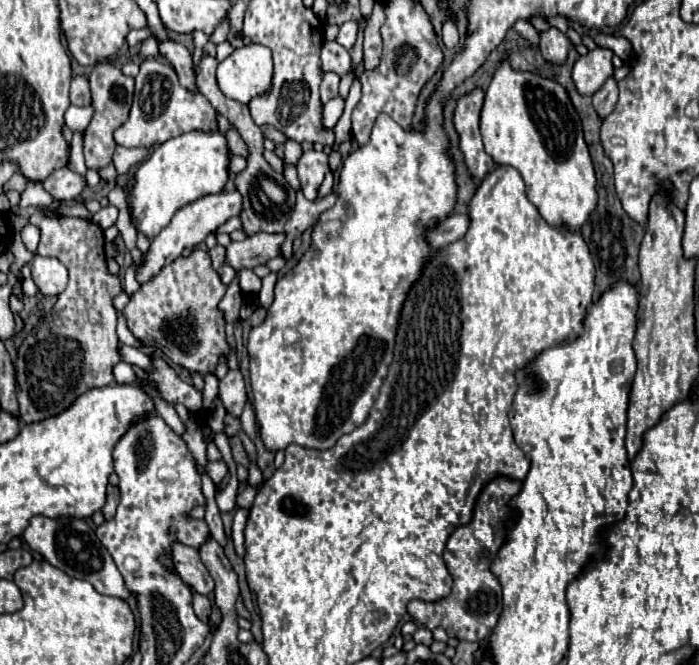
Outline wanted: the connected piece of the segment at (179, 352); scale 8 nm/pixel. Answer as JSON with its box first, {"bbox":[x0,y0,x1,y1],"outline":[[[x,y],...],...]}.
{"bbox":[123,249,231,377],"outline":[[[195,249],[189,257],[181,257],[175,259],[173,263],[165,265],[157,279],[153,279],[153,283],[145,283],[145,287],[141,287],[131,301],[127,303],[127,307],[123,309],[125,317],[127,317],[127,325],[131,329],[131,333],[147,347],[157,349],[165,361],[179,365],[183,369],[187,369],[191,375],[199,373],[201,377],[215,373],[219,359],[225,357],[229,359],[231,353],[231,345],[227,343],[227,333],[225,333],[225,315],[219,309],[219,301],[223,299],[223,295],[227,293],[227,285],[221,281],[219,273],[213,269],[209,253],[203,249]]]}

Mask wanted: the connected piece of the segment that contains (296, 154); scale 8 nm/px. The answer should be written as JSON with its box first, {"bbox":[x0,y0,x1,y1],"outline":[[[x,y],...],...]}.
{"bbox":[285,139,303,165],"outline":[[[289,139],[289,141],[285,143],[285,161],[287,161],[287,163],[293,163],[293,165],[295,165],[297,159],[301,157],[301,153],[303,153],[303,149],[301,149],[301,145],[299,145],[297,141],[291,141],[291,139]]]}

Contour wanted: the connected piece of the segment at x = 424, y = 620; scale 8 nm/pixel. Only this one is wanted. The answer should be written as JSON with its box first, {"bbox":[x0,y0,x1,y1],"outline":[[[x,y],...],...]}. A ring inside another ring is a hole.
{"bbox":[407,475,521,643],"outline":[[[503,475],[491,479],[483,487],[483,491],[475,501],[471,521],[467,525],[455,527],[443,553],[447,569],[453,575],[453,589],[449,597],[439,601],[413,599],[407,605],[407,611],[417,625],[423,625],[427,629],[443,627],[449,637],[477,641],[477,643],[481,643],[489,635],[489,631],[497,625],[497,619],[501,617],[501,583],[491,573],[491,563],[501,543],[505,541],[505,521],[509,519],[509,511],[505,511],[505,503],[513,495],[517,495],[519,489],[521,489],[521,481]]]}

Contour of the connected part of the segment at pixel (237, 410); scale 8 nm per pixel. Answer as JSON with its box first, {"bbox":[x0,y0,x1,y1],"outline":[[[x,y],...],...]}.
{"bbox":[219,371,247,417],"outline":[[[229,371],[225,375],[225,379],[219,383],[219,397],[227,409],[229,415],[237,417],[243,413],[245,405],[247,405],[247,391],[245,391],[245,383],[241,377],[241,371]]]}

